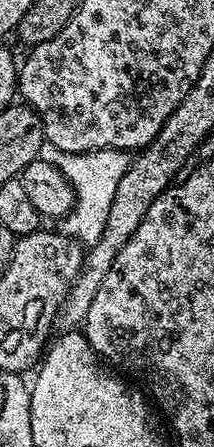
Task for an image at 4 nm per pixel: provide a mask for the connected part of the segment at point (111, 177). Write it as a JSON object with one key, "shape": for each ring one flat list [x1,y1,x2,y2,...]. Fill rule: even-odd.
{"shape":[[48,146,43,149,42,158,46,163,53,164,66,178,66,182,70,182,75,196,71,210,62,220,64,235,71,236,81,246,91,246,98,242,98,238,102,238,102,230,106,230,106,218,110,218,110,206,114,203,118,182,122,182,122,176,128,169,129,153,113,148,93,152,63,152]]}

